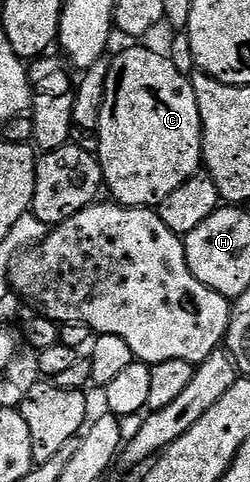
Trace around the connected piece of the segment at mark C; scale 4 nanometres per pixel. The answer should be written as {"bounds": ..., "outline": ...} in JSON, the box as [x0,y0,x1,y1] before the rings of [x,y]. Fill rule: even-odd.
{"bounds":[98,44,202,208],"outline":[[[140,44],[133,50],[124,50],[116,59],[111,59],[108,67],[108,78],[104,81],[106,88],[106,96],[102,104],[102,116],[100,117],[100,129],[98,131],[98,146],[100,142],[100,150],[98,149],[98,157],[100,159],[100,167],[104,173],[104,186],[106,187],[113,199],[122,206],[139,206],[141,208],[156,208],[162,200],[166,200],[166,196],[170,196],[170,192],[174,192],[174,188],[182,188],[182,184],[186,184],[186,180],[190,180],[196,175],[202,166],[202,131],[200,128],[200,113],[198,112],[198,100],[196,93],[192,87],[192,80],[189,75],[184,74],[179,68],[172,63],[171,57],[167,53],[159,54],[156,50],[143,50]]]}

